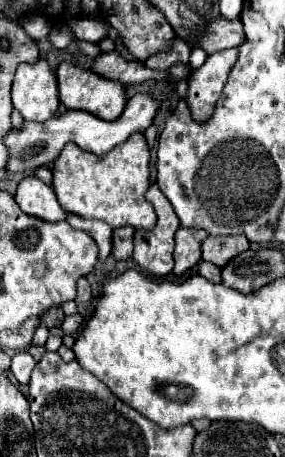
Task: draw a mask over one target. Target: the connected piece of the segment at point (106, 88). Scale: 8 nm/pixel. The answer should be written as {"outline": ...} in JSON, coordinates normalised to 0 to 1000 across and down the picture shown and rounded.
{"outline":[[[235,138],[207,142],[200,173],[207,173],[207,217],[235,239],[284,239],[284,243],[326,247],[333,256],[361,265],[404,265],[439,239],[439,225],[446,225],[439,190],[432,182],[404,173],[368,173],[326,160],[319,151],[284,151],[284,147],[235,142]]]}

